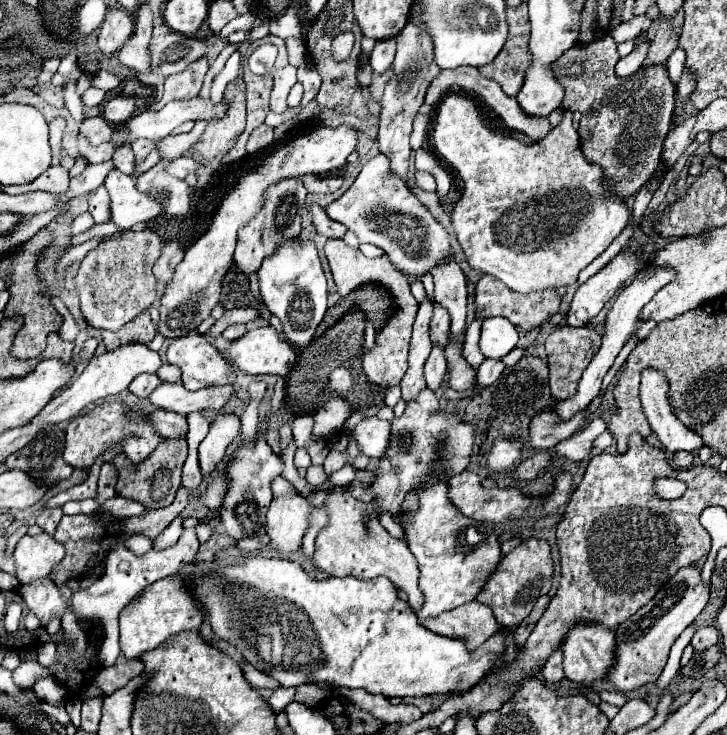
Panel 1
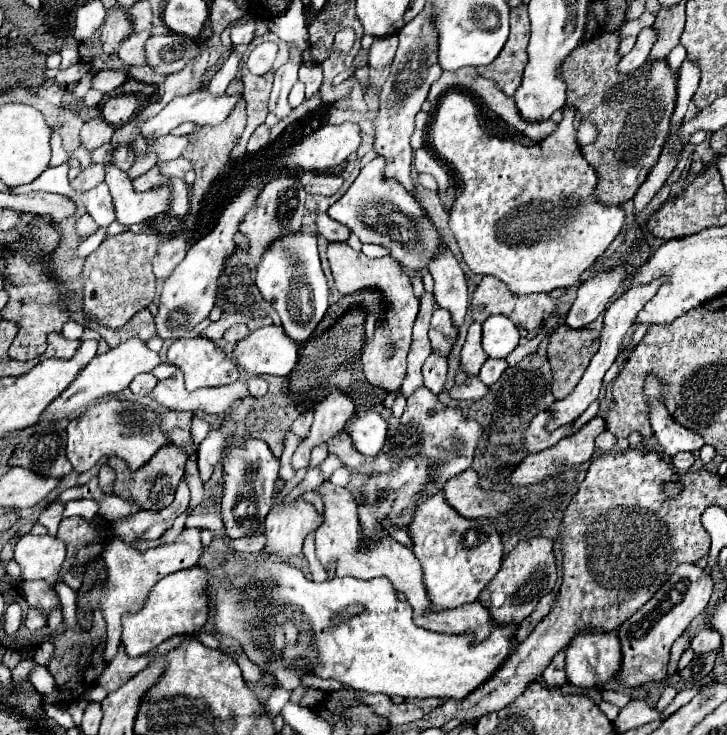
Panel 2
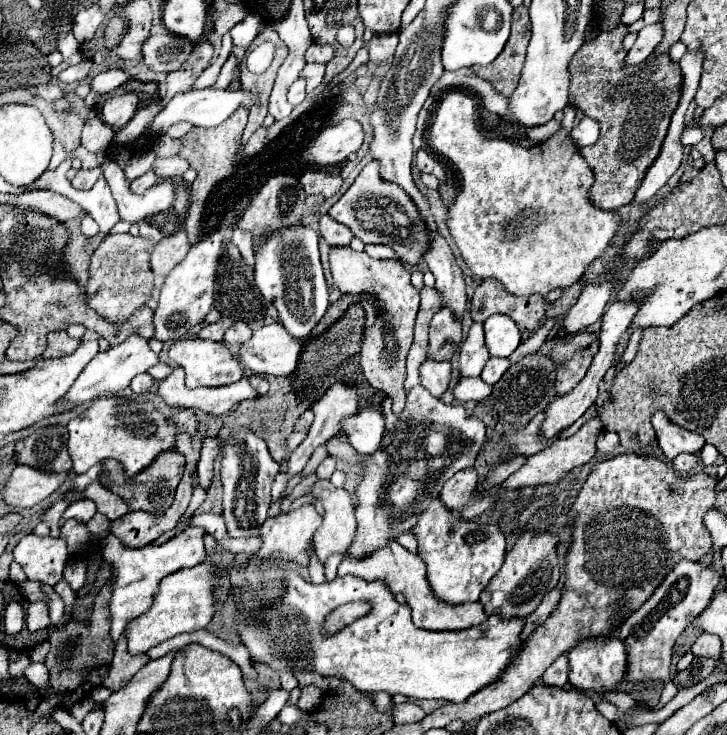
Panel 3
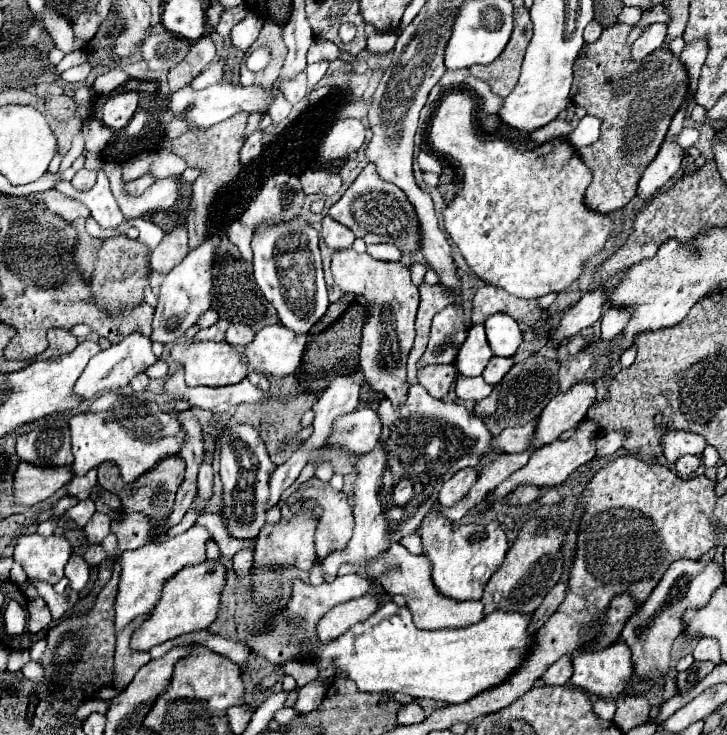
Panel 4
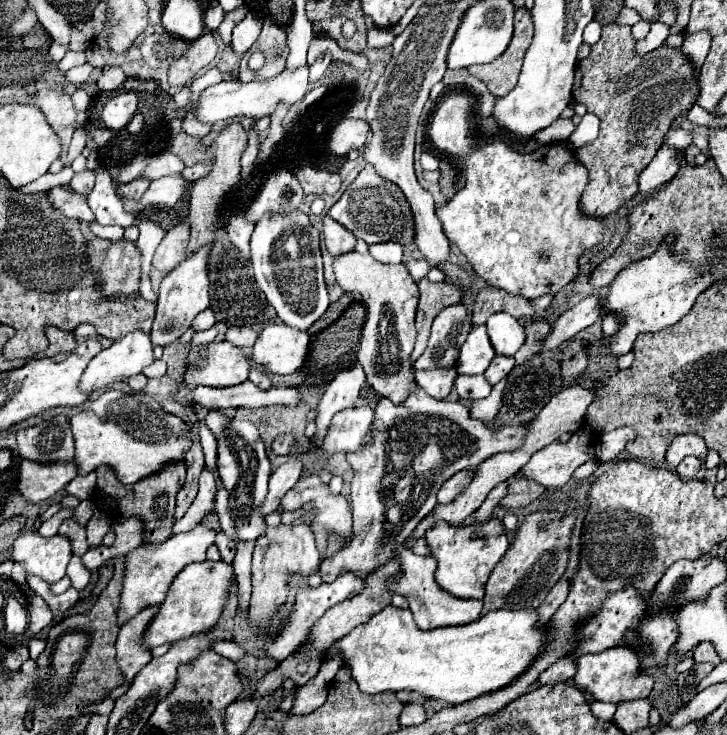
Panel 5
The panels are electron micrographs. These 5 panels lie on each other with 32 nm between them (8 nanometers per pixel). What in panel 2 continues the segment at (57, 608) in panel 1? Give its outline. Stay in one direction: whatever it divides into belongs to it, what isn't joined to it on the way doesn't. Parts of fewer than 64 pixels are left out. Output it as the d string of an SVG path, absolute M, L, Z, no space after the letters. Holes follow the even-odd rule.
M32 580L32 582L20 582L20 592L26 598L30 606L42 606L46 614L52 612L52 606L58 600L58 594L54 592L52 584L44 580Z

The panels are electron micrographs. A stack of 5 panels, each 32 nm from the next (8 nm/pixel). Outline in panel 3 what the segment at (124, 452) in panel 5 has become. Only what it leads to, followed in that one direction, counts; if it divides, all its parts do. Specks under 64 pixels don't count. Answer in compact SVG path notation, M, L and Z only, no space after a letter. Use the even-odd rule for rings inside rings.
M138 394L136 398L96 398L82 414L74 416L68 422L68 432L70 456L74 462L72 470L76 474L84 474L94 464L106 458L114 458L122 464L126 478L134 478L144 468L148 468L162 452L176 450L178 428L170 422L170 416L158 408L158 398L154 394Z

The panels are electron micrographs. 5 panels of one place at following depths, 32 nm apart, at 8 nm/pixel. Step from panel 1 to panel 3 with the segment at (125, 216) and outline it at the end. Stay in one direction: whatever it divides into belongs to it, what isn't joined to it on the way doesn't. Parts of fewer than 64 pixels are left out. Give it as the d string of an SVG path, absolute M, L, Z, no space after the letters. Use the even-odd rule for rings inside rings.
M104 162L102 172L108 180L110 190L114 192L114 200L118 204L120 216L124 222L138 222L150 218L158 212L166 212L174 204L176 184L174 180L160 180L144 194L132 194L128 188L128 180L124 178L122 168L116 162Z

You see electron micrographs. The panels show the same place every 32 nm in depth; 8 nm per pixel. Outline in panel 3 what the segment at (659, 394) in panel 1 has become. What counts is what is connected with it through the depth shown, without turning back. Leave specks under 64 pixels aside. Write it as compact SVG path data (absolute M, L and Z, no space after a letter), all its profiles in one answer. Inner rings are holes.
M654 412L652 424L658 432L658 444L668 460L674 460L682 452L698 454L702 450L702 446L706 444L700 434L688 432L684 428L676 428L672 422L668 422L664 412Z

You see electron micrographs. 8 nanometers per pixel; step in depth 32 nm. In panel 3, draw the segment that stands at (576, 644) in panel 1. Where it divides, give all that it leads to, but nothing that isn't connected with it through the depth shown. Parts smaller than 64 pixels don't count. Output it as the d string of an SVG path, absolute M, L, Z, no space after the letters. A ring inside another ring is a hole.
M612 636L612 640L604 640L604 638L584 640L576 648L572 648L568 660L570 660L570 684L600 694L614 692L616 686L624 680L628 670L628 652L618 636Z

